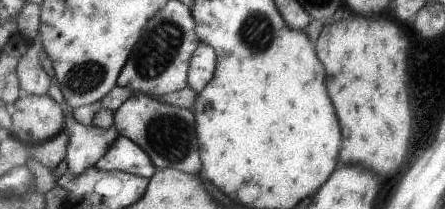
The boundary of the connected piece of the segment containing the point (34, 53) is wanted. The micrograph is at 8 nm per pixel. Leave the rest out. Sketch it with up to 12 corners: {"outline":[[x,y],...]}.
{"outline":[[39,39],[17,68],[20,85],[28,94],[48,93],[51,81],[39,59]]}

